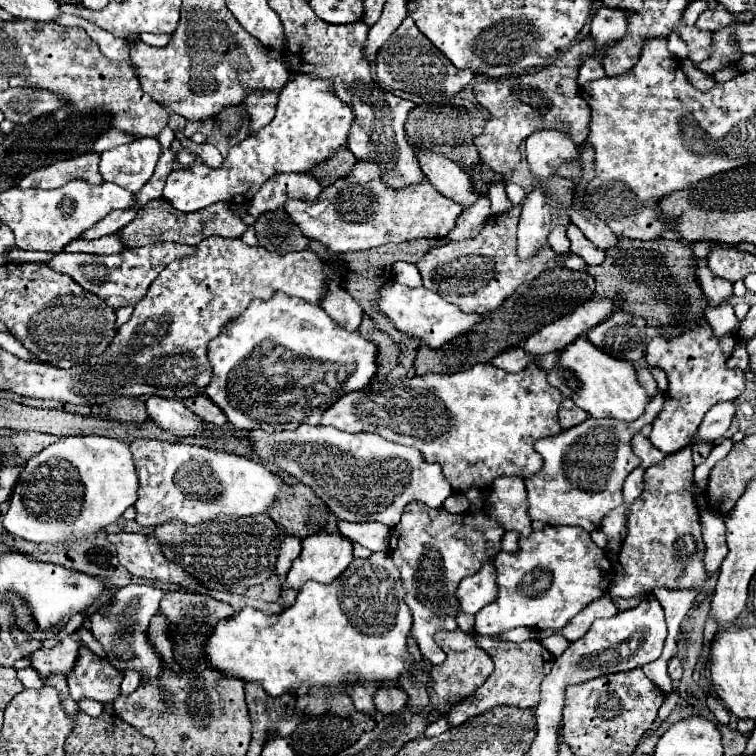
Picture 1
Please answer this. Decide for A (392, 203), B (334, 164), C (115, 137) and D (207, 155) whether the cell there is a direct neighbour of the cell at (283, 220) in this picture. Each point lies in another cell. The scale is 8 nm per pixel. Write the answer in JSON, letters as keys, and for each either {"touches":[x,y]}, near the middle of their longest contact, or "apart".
{"A":{"touches":[296,224]},"B":"apart","C":"apart","D":"apart"}

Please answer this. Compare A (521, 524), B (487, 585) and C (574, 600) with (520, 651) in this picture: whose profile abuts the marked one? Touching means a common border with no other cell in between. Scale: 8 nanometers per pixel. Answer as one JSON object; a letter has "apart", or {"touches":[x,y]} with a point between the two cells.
{"A":"apart","B":"apart","C":{"touches":[485,635]}}

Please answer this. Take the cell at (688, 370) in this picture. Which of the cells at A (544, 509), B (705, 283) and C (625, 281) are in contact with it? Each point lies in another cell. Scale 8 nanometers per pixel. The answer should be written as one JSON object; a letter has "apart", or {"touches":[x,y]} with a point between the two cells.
{"A":{"touches":[661,408]},"B":"apart","C":{"touches":[684,331]}}

